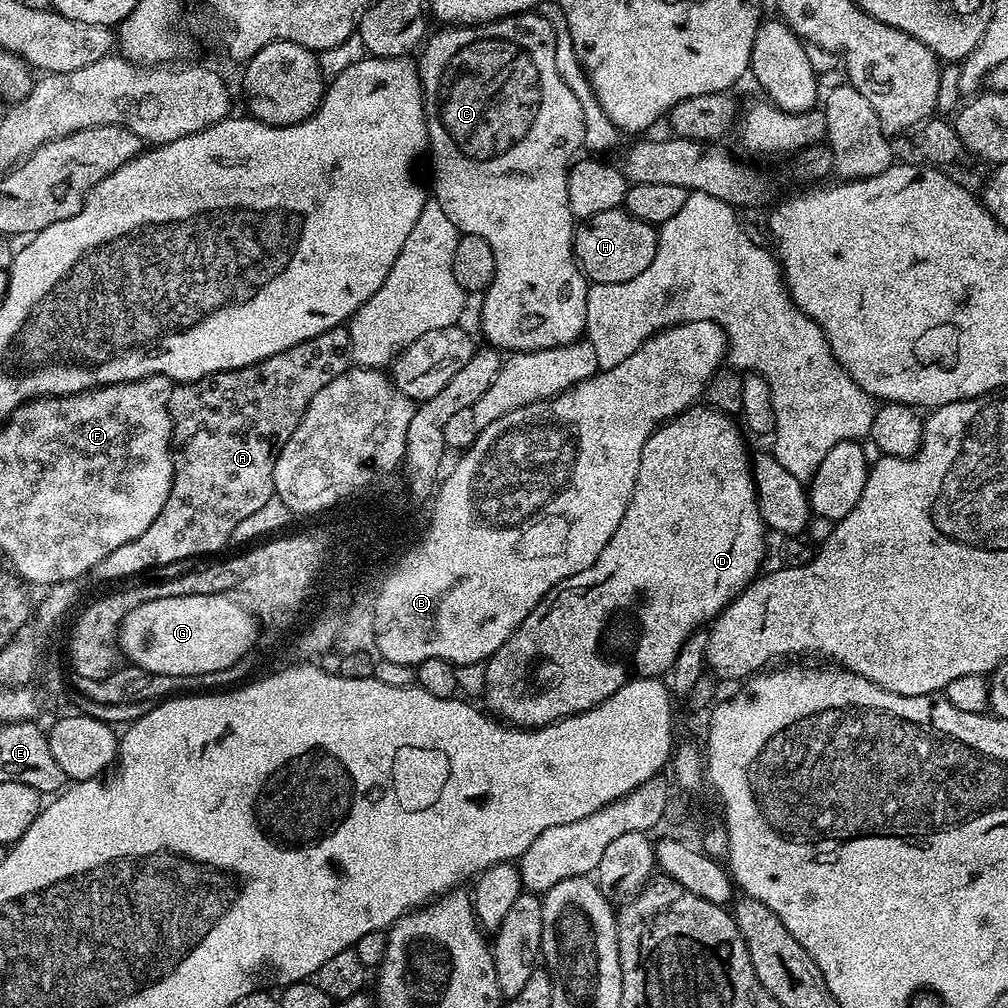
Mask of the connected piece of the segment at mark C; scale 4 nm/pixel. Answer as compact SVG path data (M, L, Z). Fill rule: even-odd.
M536 10L517 12L515 16L505 16L479 26L448 26L443 30L445 32L429 38L424 54L418 58L420 85L424 87L424 115L428 117L428 144L432 148L432 160L436 163L434 198L461 233L484 236L486 242L490 242L490 250L494 250L494 282L490 282L488 289L482 293L481 300L484 301L480 304L480 328L488 339L485 341L497 350L510 348L513 353L544 351L573 344L586 332L586 298L590 284L572 255L574 217L568 205L566 182L569 167L577 155L575 152L581 151L584 142L584 119L578 98L570 94L570 86L562 82L558 66L554 66L554 30Z

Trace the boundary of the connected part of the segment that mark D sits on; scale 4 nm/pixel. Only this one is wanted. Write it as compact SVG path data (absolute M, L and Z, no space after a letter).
M693 406L687 412L681 412L675 418L661 423L642 446L628 509L622 522L618 522L618 528L614 530L610 542L606 542L602 554L598 554L596 561L586 570L569 576L563 584L540 600L538 606L534 606L531 614L516 627L514 634L506 643L494 655L488 657L484 668L482 704L485 704L483 707L493 717L520 730L535 730L551 724L553 720L562 720L565 716L577 716L580 712L597 708L602 701L610 699L619 688L631 683L632 680L663 677L693 632L703 629L705 625L715 620L726 605L736 599L756 579L761 571L760 559L764 556L766 525L760 519L760 507L756 501L756 481L752 478L750 455L748 456L747 450L744 449L745 433L743 431L740 433L736 429L736 420L731 415L724 415L713 407L700 407Z

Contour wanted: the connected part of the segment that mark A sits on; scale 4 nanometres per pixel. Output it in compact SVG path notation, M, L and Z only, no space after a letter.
M347 327L331 328L328 332L318 334L306 342L294 345L293 348L288 348L284 352L261 360L259 364L252 364L248 368L234 368L230 372L218 372L214 376L204 377L203 380L184 382L173 387L172 398L168 401L168 409L172 415L172 489L166 498L166 506L162 506L162 514L158 514L158 518L154 518L154 522L150 522L150 530L146 530L146 534L142 534L134 542L126 542L126 546L118 546L118 550L106 554L106 558L97 562L94 576L100 580L120 580L123 576L136 576L139 572L146 571L147 568L160 568L163 564L176 564L179 560L190 559L191 556L204 556L207 552L216 552L219 548L229 547L231 531L238 526L238 522L243 522L250 514L257 513L274 496L276 490L274 466L278 454L282 450L282 446L286 446L286 442L292 437L294 430L298 430L314 394L318 394L318 390L322 390L322 386L334 382L334 378L338 378L343 372L348 371L350 367L348 348L350 349L350 341Z

